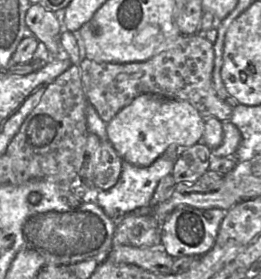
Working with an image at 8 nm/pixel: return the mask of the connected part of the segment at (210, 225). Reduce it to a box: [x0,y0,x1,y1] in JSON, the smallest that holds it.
[162,208,227,257]

